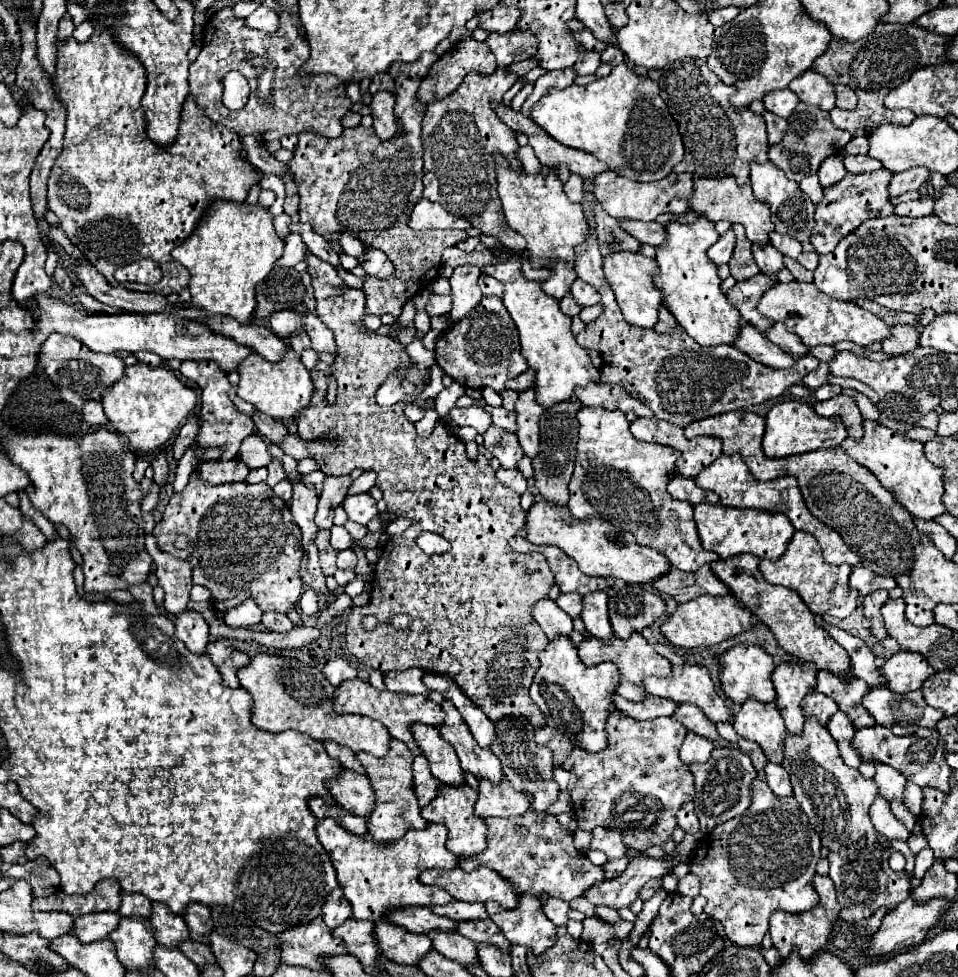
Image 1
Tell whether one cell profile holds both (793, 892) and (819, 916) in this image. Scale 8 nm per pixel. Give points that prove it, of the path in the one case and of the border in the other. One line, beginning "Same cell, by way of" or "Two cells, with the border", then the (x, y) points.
Two cells, with the border (769, 933), (770, 917), (773, 912), (784, 910), (789, 914), (802, 914), (819, 905), (820, 896), (814, 887), (814, 877), (816, 875)

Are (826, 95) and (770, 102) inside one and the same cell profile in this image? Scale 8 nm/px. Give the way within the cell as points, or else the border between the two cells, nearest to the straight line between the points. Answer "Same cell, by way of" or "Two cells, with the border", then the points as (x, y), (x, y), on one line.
Two cells, with the border (789, 87), (789, 90), (791, 90), (791, 92), (794, 92), (799, 97), (800, 102)

